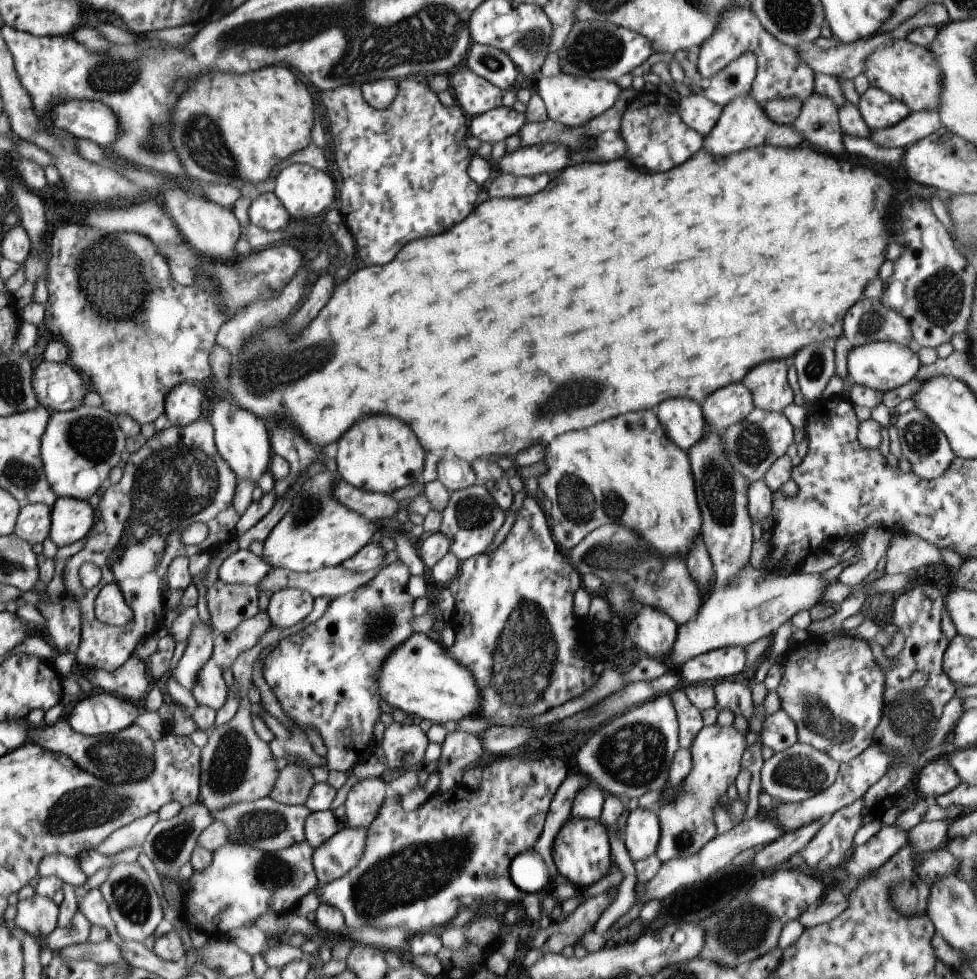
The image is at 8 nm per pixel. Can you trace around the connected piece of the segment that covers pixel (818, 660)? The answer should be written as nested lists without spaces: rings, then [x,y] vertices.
[[[853,632],[836,634],[830,641],[821,640],[814,635],[810,636],[808,641],[802,642],[800,645],[795,643],[792,647],[789,647],[784,657],[784,661],[782,662],[784,674],[778,684],[778,688],[776,688],[776,692],[781,702],[780,708],[785,710],[786,714],[795,722],[798,742],[813,746],[838,763],[845,763],[856,758],[865,748],[873,744],[874,732],[880,726],[882,714],[884,714],[884,688],[886,688],[887,680],[884,680],[885,670],[877,663],[868,641],[857,638]]]

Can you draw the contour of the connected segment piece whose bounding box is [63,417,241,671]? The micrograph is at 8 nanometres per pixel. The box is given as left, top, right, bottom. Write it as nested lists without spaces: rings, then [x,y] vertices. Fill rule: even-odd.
[[[204,417],[188,426],[156,431],[137,452],[130,455],[120,481],[101,491],[96,508],[98,520],[87,536],[88,542],[66,562],[63,569],[65,590],[74,596],[80,610],[81,641],[75,654],[78,664],[89,669],[116,670],[133,655],[142,638],[154,635],[163,626],[166,608],[162,594],[167,588],[169,564],[178,557],[211,553],[237,537],[236,525],[241,517],[233,504],[237,481],[236,474],[218,454],[213,426]],[[193,522],[203,522],[208,526],[208,538],[202,544],[186,546],[181,534]],[[84,562],[92,562],[102,573],[99,583],[90,589],[86,589],[78,577],[78,570]]]

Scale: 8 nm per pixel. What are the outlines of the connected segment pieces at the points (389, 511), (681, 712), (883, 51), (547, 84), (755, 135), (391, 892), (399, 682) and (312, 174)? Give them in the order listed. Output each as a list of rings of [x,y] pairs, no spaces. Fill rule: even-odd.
[[[337,476],[336,486],[332,490],[334,498],[344,504],[346,508],[366,516],[368,520],[386,520],[386,518],[394,518],[400,510],[402,504],[397,498],[392,498],[390,495],[380,493],[364,492],[355,486],[352,486]]]
[[[679,689],[671,694],[671,699],[678,719],[678,740],[680,749],[690,749],[694,738],[705,725],[701,711],[699,711],[686,694],[685,690]]]
[[[894,40],[888,46],[876,48],[864,62],[866,78],[870,86],[880,88],[892,96],[904,102],[910,112],[938,112],[940,94],[942,94],[942,72],[938,68],[938,62],[929,47],[923,47],[906,40]]]
[[[560,73],[553,77],[544,77],[535,80],[534,90],[540,95],[547,108],[548,119],[576,128],[586,124],[589,120],[600,116],[612,108],[618,97],[623,94],[616,81],[608,79],[592,79],[588,77],[570,76]]]
[[[752,94],[744,98],[734,98],[726,106],[720,109],[720,115],[716,126],[704,140],[704,150],[712,156],[730,156],[732,152],[742,152],[746,148],[756,148],[762,144],[774,146],[799,147],[804,143],[802,136],[792,128],[792,124],[776,124],[772,122],[762,105],[754,100]]]
[[[504,756],[504,758],[497,758],[493,762],[489,761],[489,759],[483,761],[482,782],[480,782],[480,786],[476,790],[464,788],[460,784],[455,790],[448,790],[448,792],[437,791],[418,808],[407,813],[402,809],[401,796],[390,792],[384,799],[379,814],[370,825],[368,840],[366,840],[362,858],[342,878],[320,885],[320,890],[318,890],[320,901],[324,902],[324,904],[336,906],[338,910],[341,910],[350,930],[360,930],[362,926],[374,926],[374,928],[380,928],[380,930],[384,930],[384,928],[406,928],[410,935],[430,930],[439,931],[441,928],[447,927],[463,907],[460,900],[464,896],[473,896],[474,899],[484,898],[484,896],[496,896],[498,900],[504,900],[504,902],[520,902],[524,892],[512,882],[512,878],[510,878],[510,864],[516,856],[534,848],[534,844],[536,844],[536,840],[538,840],[538,836],[540,836],[540,832],[544,828],[552,799],[567,776],[568,770],[566,770],[564,762],[558,760],[558,758],[544,756],[540,760],[524,760],[524,758]]]
[[[413,633],[405,644],[400,644],[384,662],[375,676],[382,701],[402,710],[411,720],[430,720],[433,724],[460,722],[482,712],[482,694],[472,672],[456,664],[444,650],[444,645],[431,640],[426,633]]]
[[[305,163],[284,167],[276,176],[272,191],[291,218],[305,220],[327,211],[336,194],[334,180],[328,173]]]

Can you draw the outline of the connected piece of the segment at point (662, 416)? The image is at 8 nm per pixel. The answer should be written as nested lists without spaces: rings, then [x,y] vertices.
[[[672,398],[658,406],[657,416],[668,438],[688,452],[707,432],[701,403],[691,398]]]

